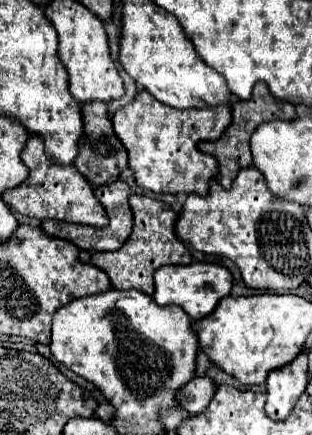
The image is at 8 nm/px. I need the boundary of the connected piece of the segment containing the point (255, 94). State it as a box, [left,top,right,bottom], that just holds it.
[210,81,296,189]

